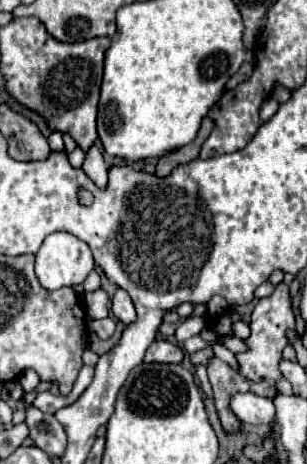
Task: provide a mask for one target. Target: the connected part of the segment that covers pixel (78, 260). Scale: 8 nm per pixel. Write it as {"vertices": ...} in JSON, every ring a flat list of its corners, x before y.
{"vertices":[[52,233,36,253,36,277,48,291,84,283,94,269,90,247,70,233]]}

